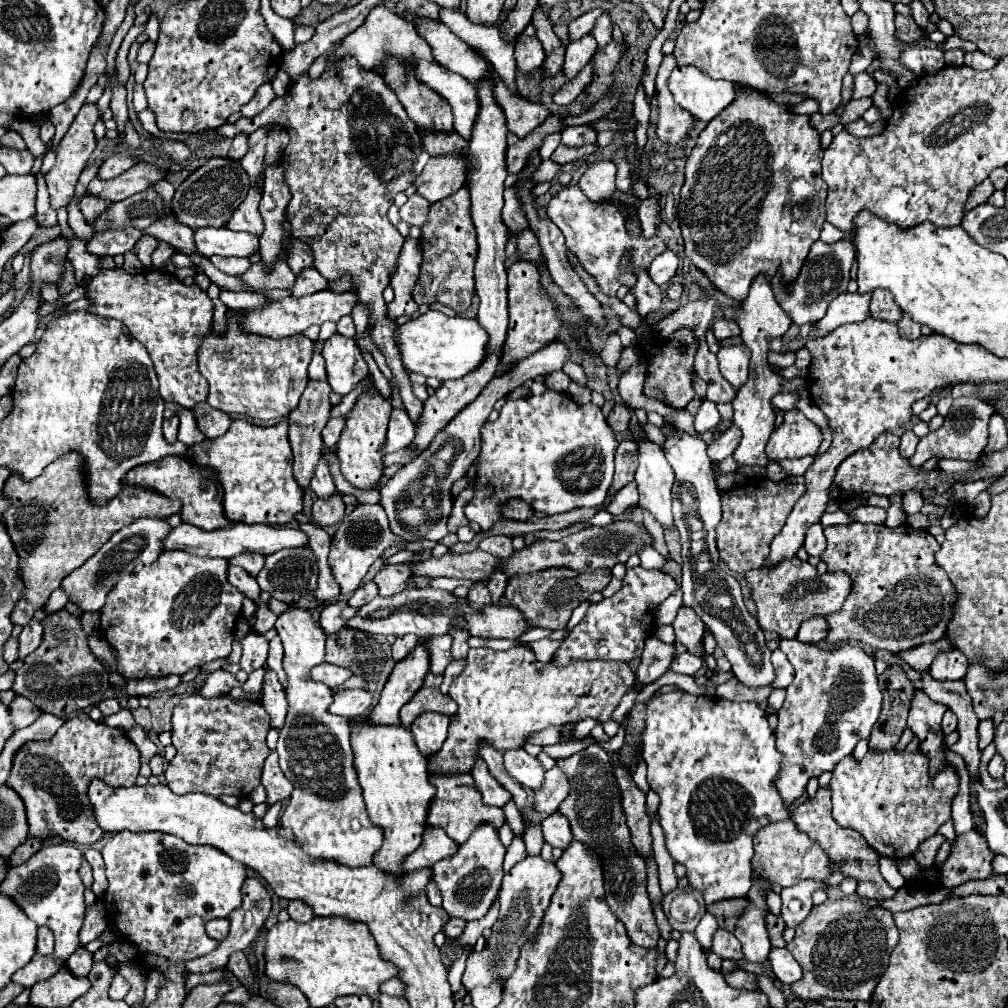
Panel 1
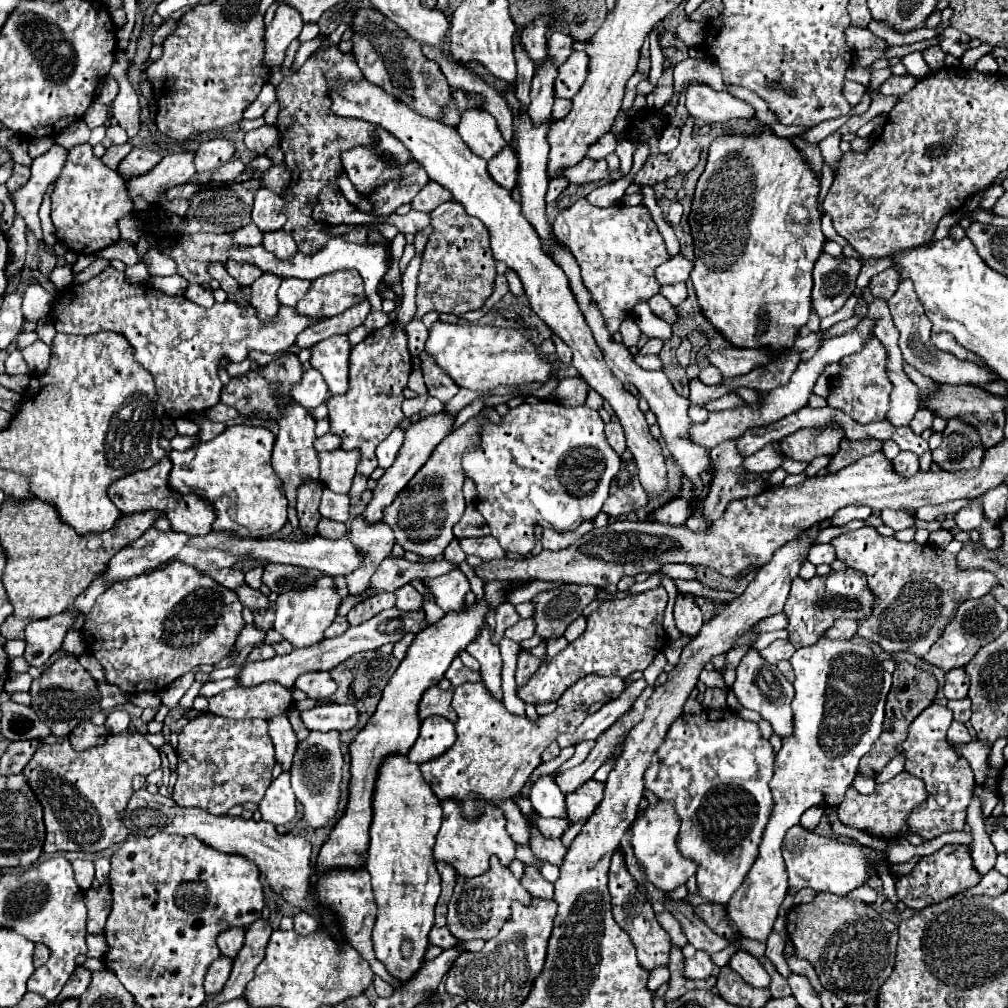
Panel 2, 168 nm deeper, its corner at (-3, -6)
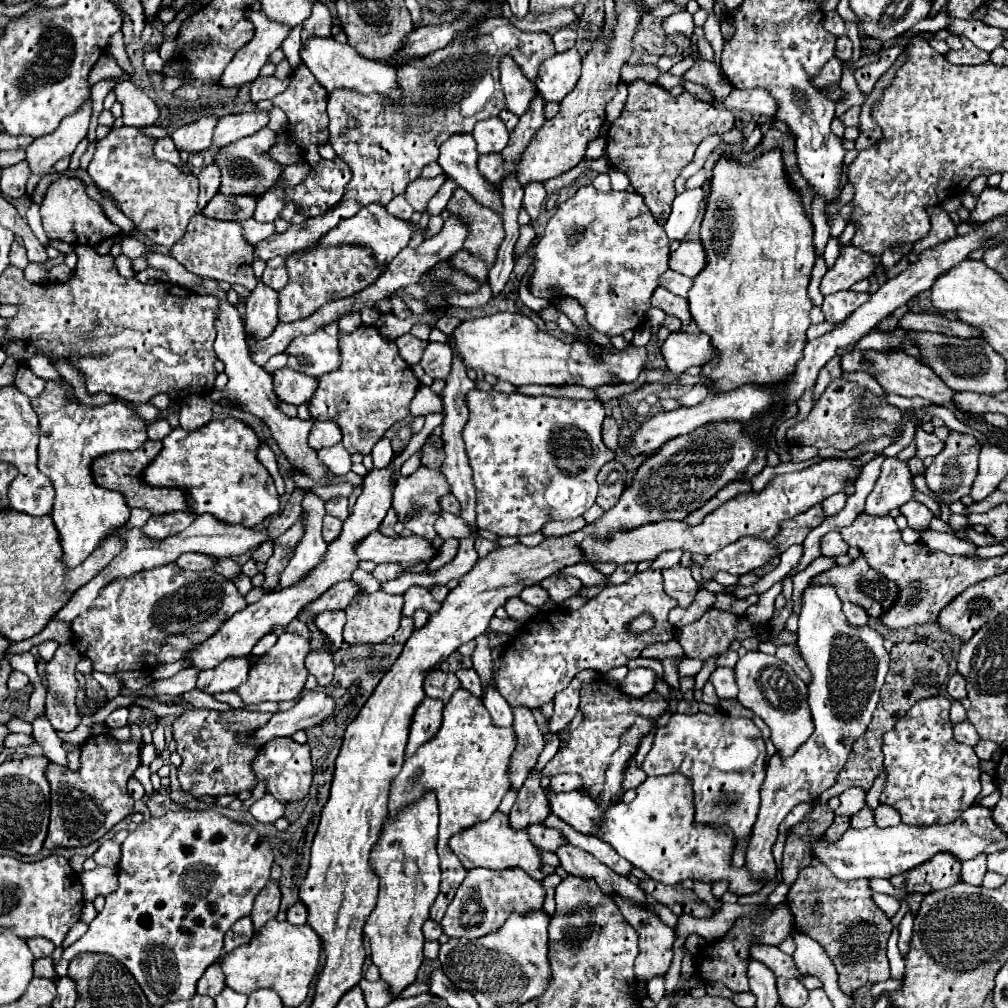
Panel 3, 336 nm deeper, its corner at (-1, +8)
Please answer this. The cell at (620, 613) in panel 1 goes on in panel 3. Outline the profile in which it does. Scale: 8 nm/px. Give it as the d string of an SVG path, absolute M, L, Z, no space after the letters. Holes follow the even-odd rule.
M648 568L636 572L626 584L604 588L580 610L540 612L522 628L516 640L506 646L508 652L504 652L504 668L496 674L496 688L510 706L540 708L550 702L554 694L564 690L580 670L594 668L606 674L638 658L646 646L672 640L676 630L668 622L668 612L674 606L676 600L662 588L662 572ZM642 614L652 616L654 626L646 632L630 632L630 622Z

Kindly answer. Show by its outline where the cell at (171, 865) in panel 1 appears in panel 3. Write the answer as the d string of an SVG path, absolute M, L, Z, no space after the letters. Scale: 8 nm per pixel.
M210 808L192 814L166 814L138 824L122 842L116 892L106 898L104 910L90 922L88 932L64 950L62 960L54 966L58 976L66 976L68 962L76 954L104 952L128 968L150 1004L164 1006L176 1000L190 1000L204 970L220 960L222 938L228 928L250 914L254 898L268 884L272 862L268 838L260 836L252 826L238 824Z

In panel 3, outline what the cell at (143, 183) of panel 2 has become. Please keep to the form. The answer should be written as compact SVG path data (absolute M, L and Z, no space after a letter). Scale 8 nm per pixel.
M202 116L200 120L188 124L188 126L182 126L178 128L174 134L172 134L172 140L176 144L176 148L182 152L186 150L188 154L196 154L196 152L202 152L206 148L210 148L210 142L212 142L212 130L216 126L216 120L214 116Z

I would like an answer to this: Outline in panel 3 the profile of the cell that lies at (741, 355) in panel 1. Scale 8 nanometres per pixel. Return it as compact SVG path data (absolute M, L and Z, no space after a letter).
M670 332L662 346L662 356L666 366L680 376L690 366L702 366L716 354L710 338L706 334L686 334Z

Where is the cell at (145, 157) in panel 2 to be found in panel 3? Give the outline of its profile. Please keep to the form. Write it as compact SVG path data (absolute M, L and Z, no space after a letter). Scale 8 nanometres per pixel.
M170 136L158 138L158 140L154 142L152 152L154 152L154 156L156 156L158 160L168 160L168 162L180 166L180 152L178 152L176 146L172 144L172 138L170 138Z

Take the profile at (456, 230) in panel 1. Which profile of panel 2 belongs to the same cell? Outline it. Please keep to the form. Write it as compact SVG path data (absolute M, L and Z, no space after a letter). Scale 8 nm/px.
M456 200L438 206L430 214L430 218L434 232L430 234L430 242L426 244L418 274L418 310L412 322L406 326L408 349L412 357L419 356L424 351L428 339L429 331L422 323L424 314L448 312L460 316L468 310L478 310L492 294L496 280L496 260L490 254L488 230L478 218L468 216Z

